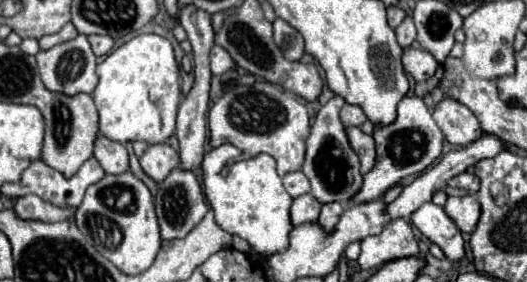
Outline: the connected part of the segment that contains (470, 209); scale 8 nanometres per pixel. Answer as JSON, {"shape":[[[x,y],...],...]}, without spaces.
{"shape":[[[451,196],[445,204],[445,212],[459,226],[461,232],[473,232],[479,222],[481,206],[475,196],[463,196],[463,198]]]}

